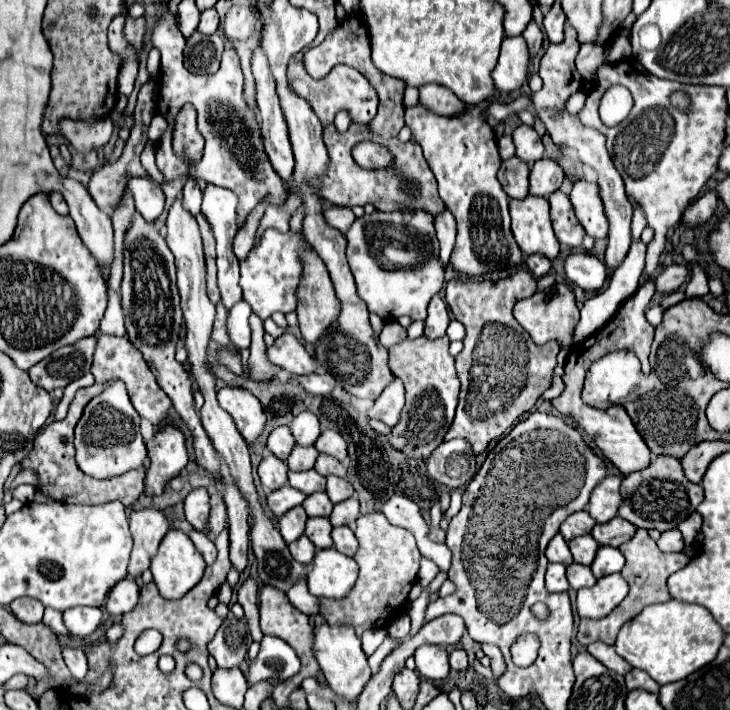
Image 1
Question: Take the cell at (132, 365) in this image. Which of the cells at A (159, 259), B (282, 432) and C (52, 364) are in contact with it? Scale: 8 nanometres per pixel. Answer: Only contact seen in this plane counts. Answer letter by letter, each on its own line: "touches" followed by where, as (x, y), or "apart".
A: touches (150, 369)
B: apart
C: touches (93, 353)

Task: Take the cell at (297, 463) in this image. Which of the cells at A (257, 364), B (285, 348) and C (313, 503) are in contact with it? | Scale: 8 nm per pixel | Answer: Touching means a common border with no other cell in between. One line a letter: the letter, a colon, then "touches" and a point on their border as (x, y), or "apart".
A: apart
B: apart
C: apart

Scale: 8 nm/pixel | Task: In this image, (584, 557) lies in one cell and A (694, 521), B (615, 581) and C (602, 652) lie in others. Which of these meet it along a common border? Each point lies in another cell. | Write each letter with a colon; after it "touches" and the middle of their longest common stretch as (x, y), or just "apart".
A: apart
B: apart
C: apart

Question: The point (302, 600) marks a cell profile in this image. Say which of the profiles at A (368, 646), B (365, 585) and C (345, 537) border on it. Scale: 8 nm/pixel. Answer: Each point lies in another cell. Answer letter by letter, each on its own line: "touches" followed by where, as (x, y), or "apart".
A: apart
B: touches (317, 604)
C: apart

